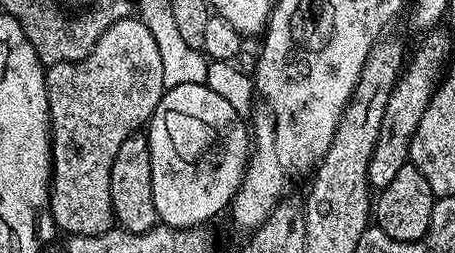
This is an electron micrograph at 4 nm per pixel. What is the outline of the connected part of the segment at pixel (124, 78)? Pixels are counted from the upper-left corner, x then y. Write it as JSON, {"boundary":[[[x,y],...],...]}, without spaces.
{"boundary":[[[139,17],[123,18],[114,24],[110,24],[110,28],[106,28],[106,32],[102,32],[102,36],[94,44],[94,48],[82,60],[59,62],[47,67],[44,79],[48,93],[48,111],[52,121],[52,181],[48,191],[48,207],[52,210],[52,219],[56,221],[57,231],[64,233],[65,230],[65,235],[68,236],[73,234],[81,234],[82,236],[104,234],[113,229],[114,226],[112,201],[110,200],[110,168],[114,164],[114,156],[118,156],[118,148],[122,148],[122,140],[126,140],[131,134],[137,133],[151,119],[164,95],[162,57],[158,50],[158,44],[155,43],[150,29],[146,28],[146,24],[140,21]]]}

